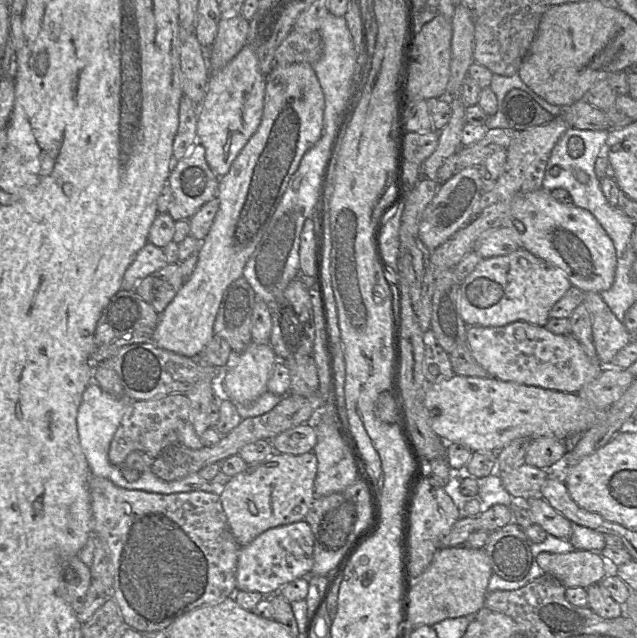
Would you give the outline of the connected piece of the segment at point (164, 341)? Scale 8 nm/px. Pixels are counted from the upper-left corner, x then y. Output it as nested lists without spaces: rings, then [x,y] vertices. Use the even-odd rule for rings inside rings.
[[[300,62],[277,65],[265,76],[261,122],[231,164],[229,172],[219,178],[219,208],[207,236],[200,243],[194,271],[165,310],[159,314],[159,321],[151,338],[156,346],[189,358],[200,355],[213,337],[214,322],[225,290],[232,282],[243,276],[243,269],[265,235],[303,155],[320,140],[323,133],[325,98],[311,64]]]

